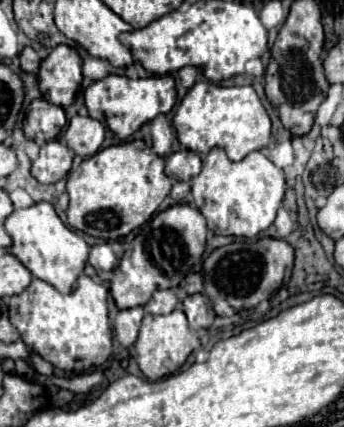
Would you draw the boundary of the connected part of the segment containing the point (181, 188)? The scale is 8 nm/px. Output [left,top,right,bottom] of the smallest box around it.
[171,181,191,203]

